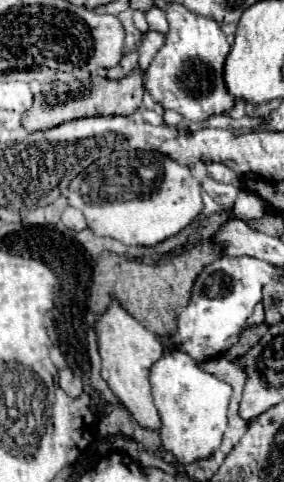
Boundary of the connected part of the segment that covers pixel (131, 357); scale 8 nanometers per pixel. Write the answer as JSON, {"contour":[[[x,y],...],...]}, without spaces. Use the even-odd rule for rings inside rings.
{"contour":[[[116,300],[110,304],[106,314],[98,318],[96,332],[98,332],[98,350],[102,356],[102,378],[116,394],[120,404],[134,416],[134,420],[140,426],[148,430],[158,430],[160,416],[152,402],[148,376],[150,376],[152,364],[158,358],[162,358],[164,344],[150,330],[146,330],[138,320],[134,320]]]}

